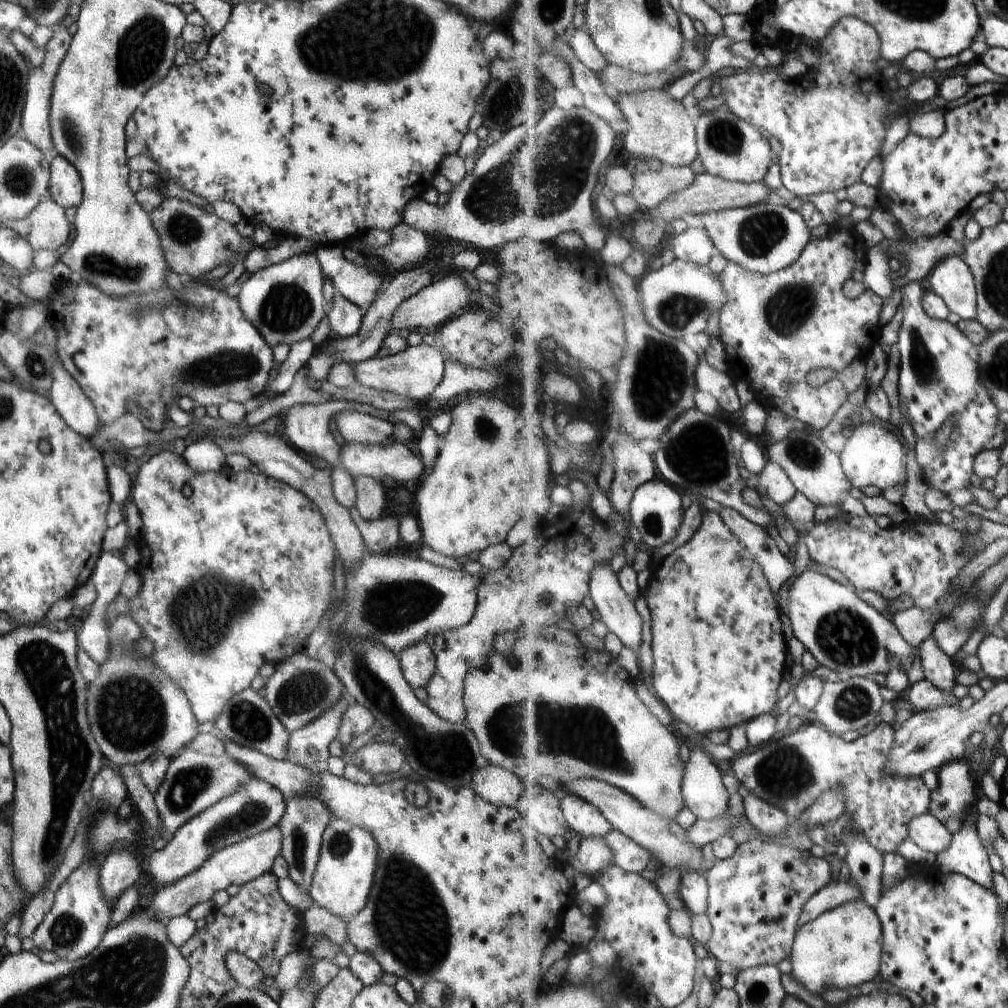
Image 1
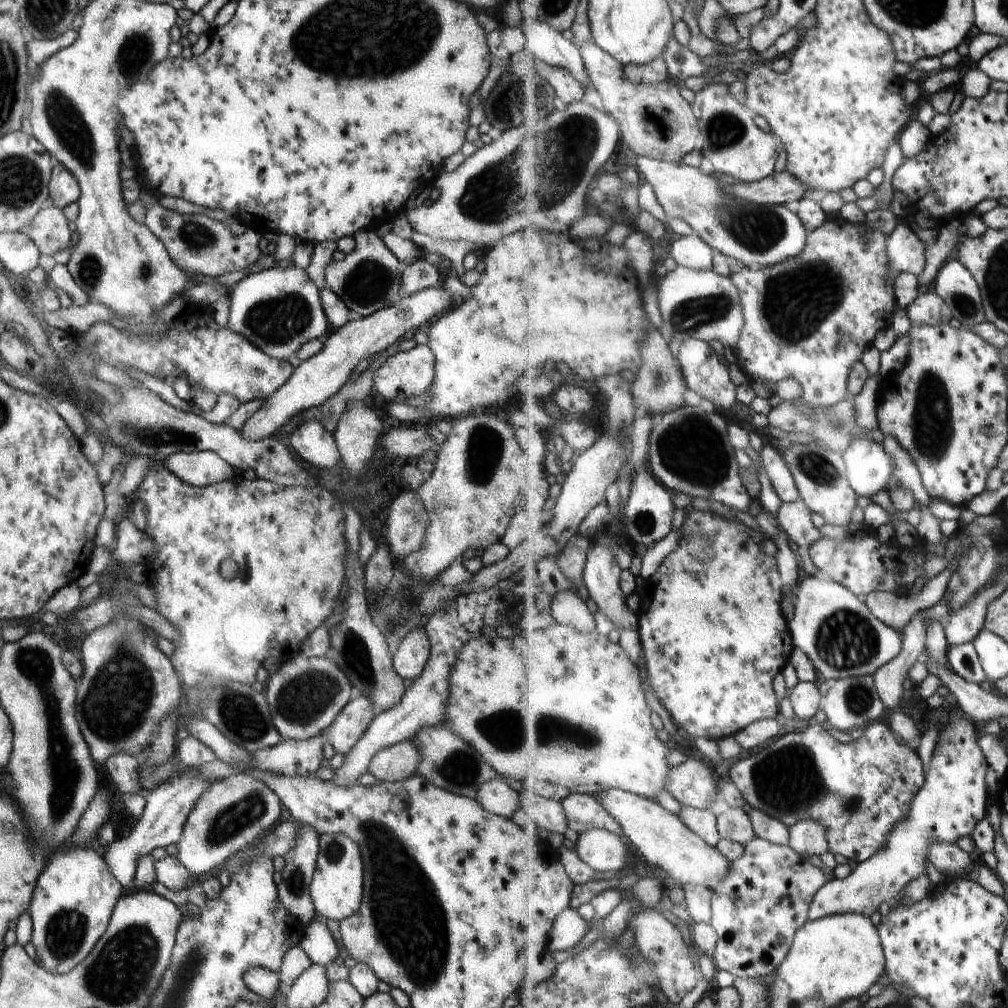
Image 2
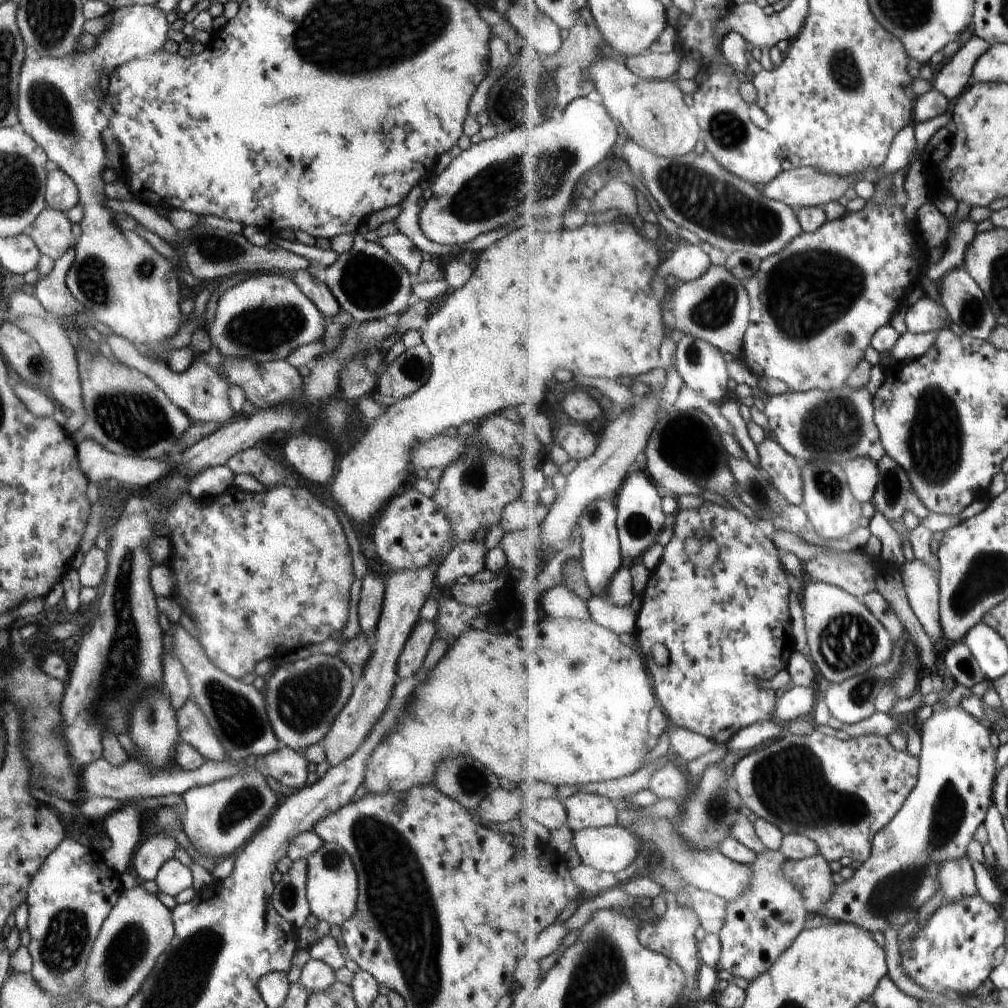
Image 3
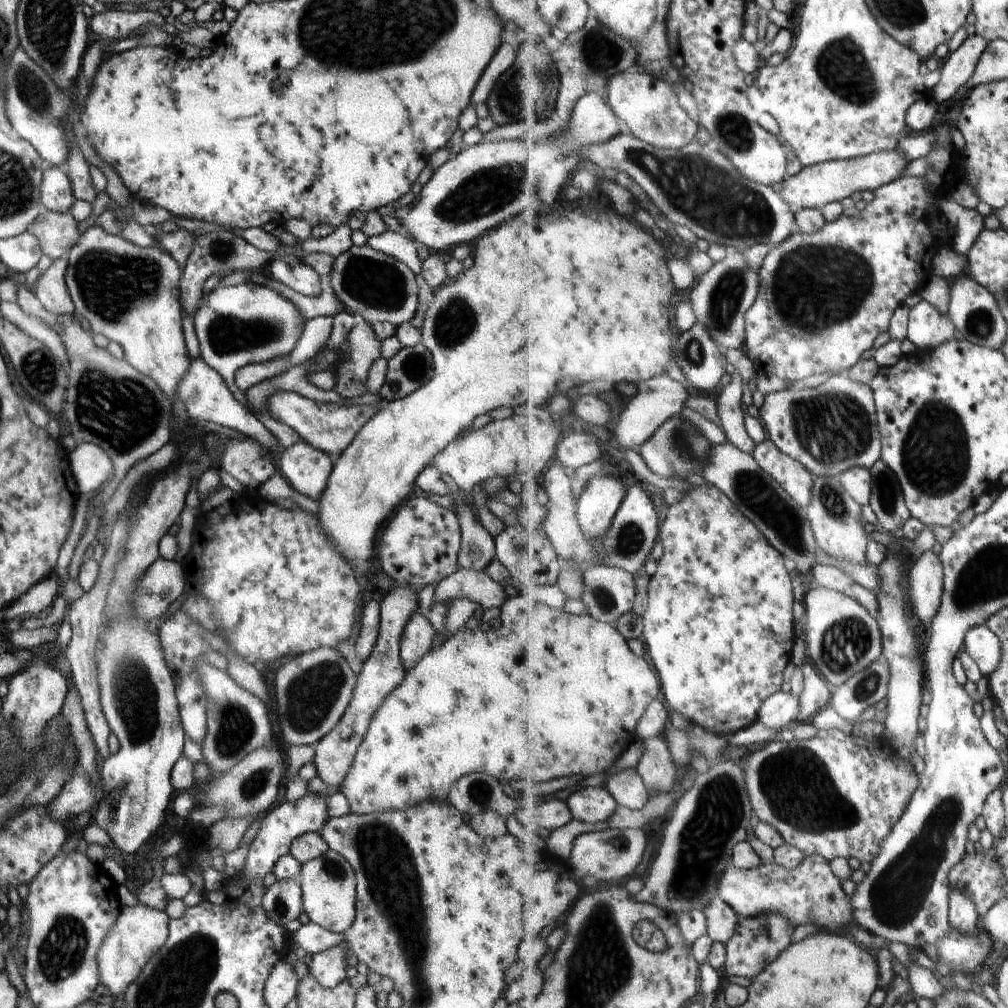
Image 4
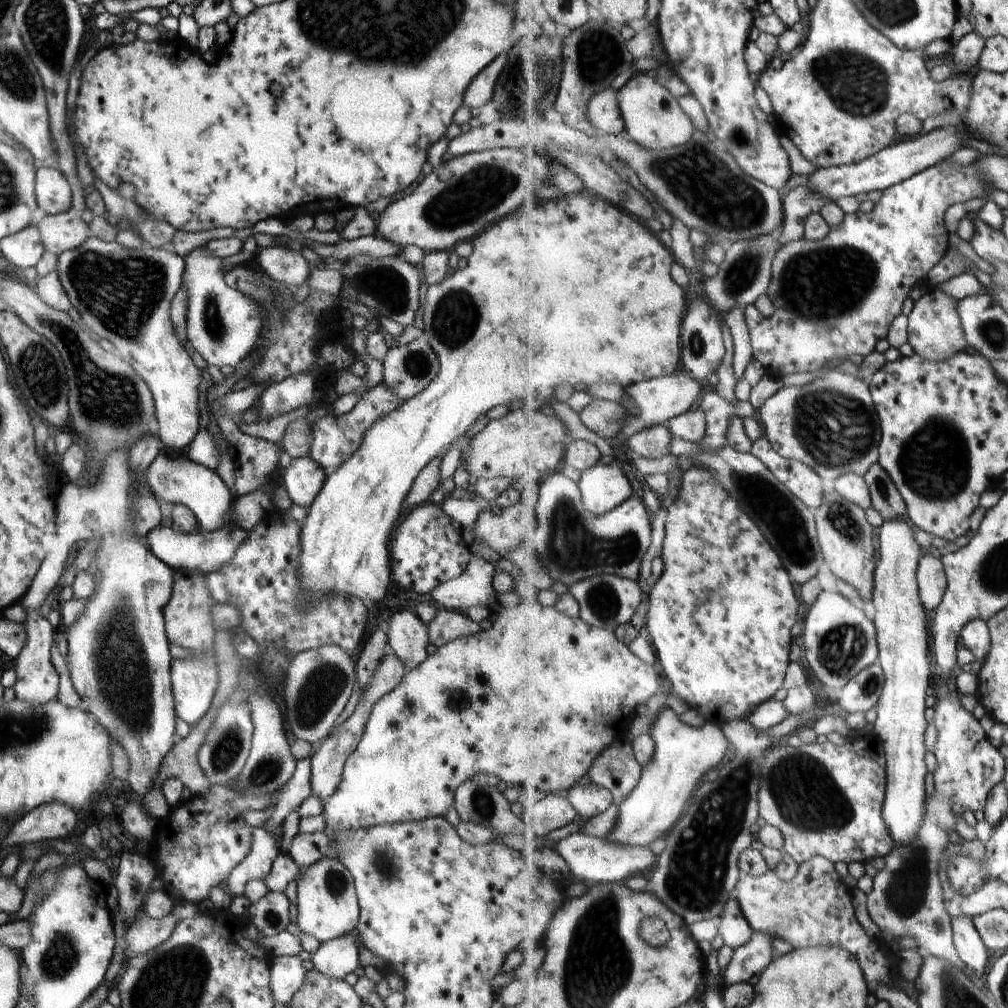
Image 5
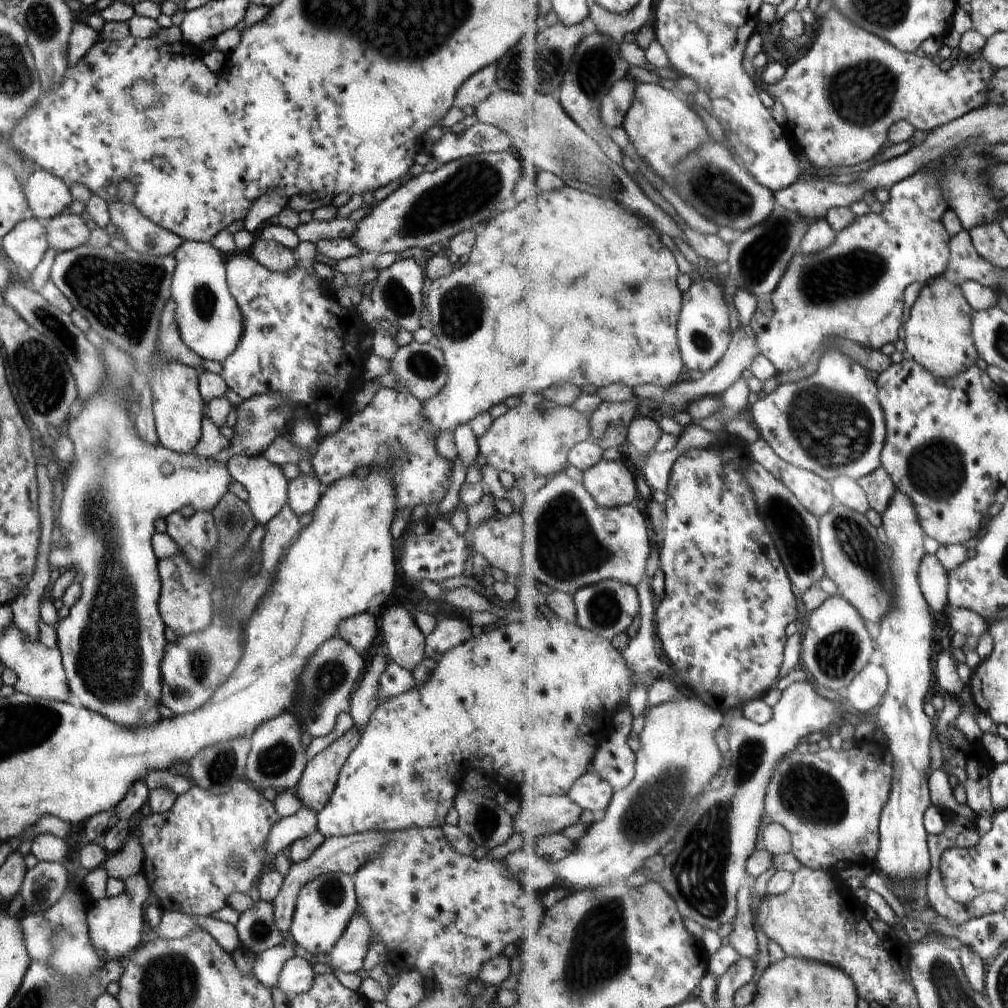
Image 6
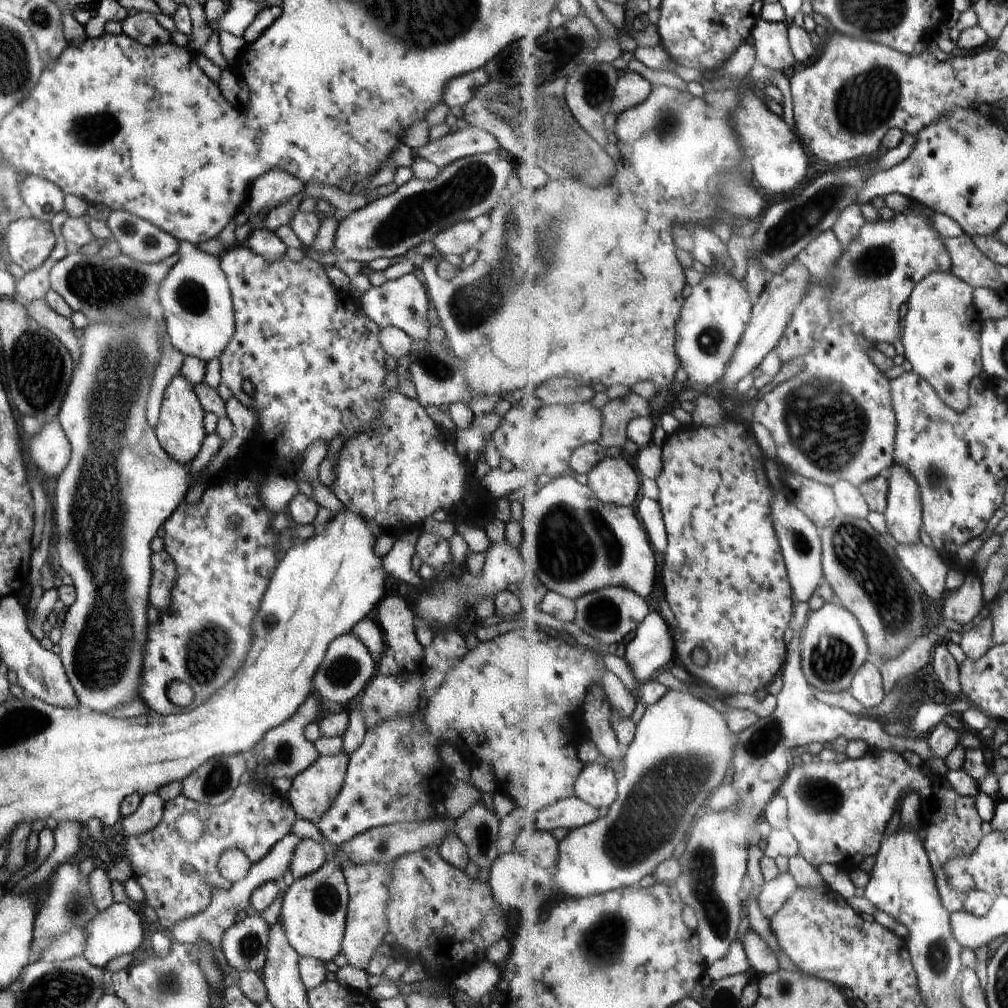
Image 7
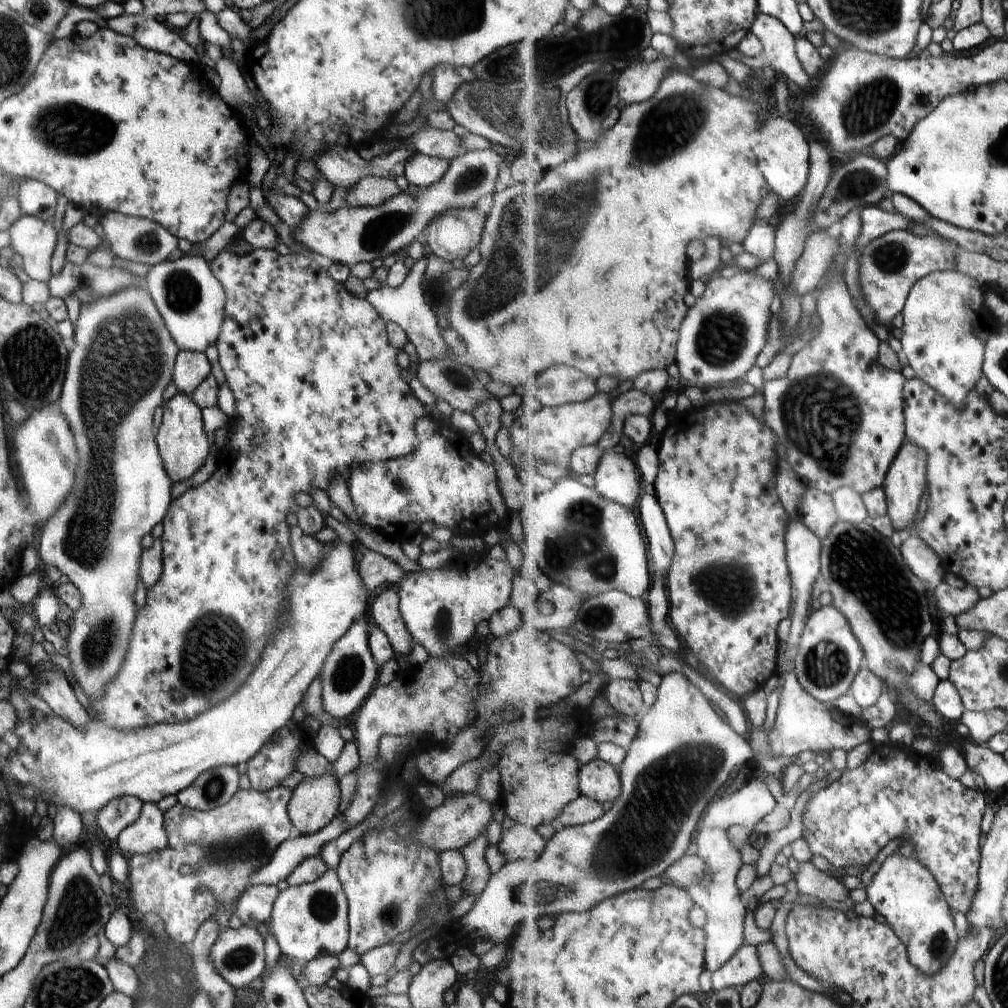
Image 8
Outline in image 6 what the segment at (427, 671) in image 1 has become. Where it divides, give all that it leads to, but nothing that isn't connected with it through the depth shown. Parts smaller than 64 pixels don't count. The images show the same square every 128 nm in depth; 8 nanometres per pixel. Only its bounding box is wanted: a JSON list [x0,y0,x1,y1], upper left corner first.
[382,604,425,672]

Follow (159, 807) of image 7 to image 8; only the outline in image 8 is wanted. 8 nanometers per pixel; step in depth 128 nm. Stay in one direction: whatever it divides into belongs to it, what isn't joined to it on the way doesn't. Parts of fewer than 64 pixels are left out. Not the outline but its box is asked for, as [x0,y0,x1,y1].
[116,803,168,860]

